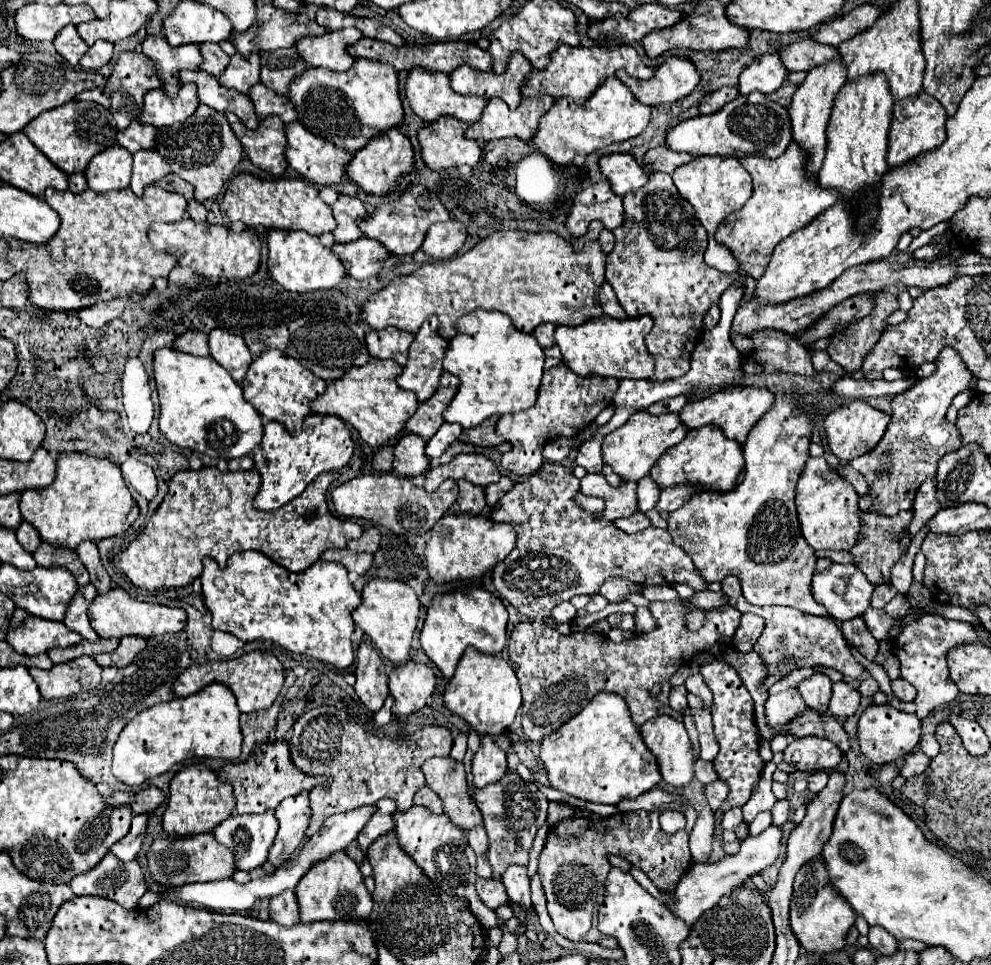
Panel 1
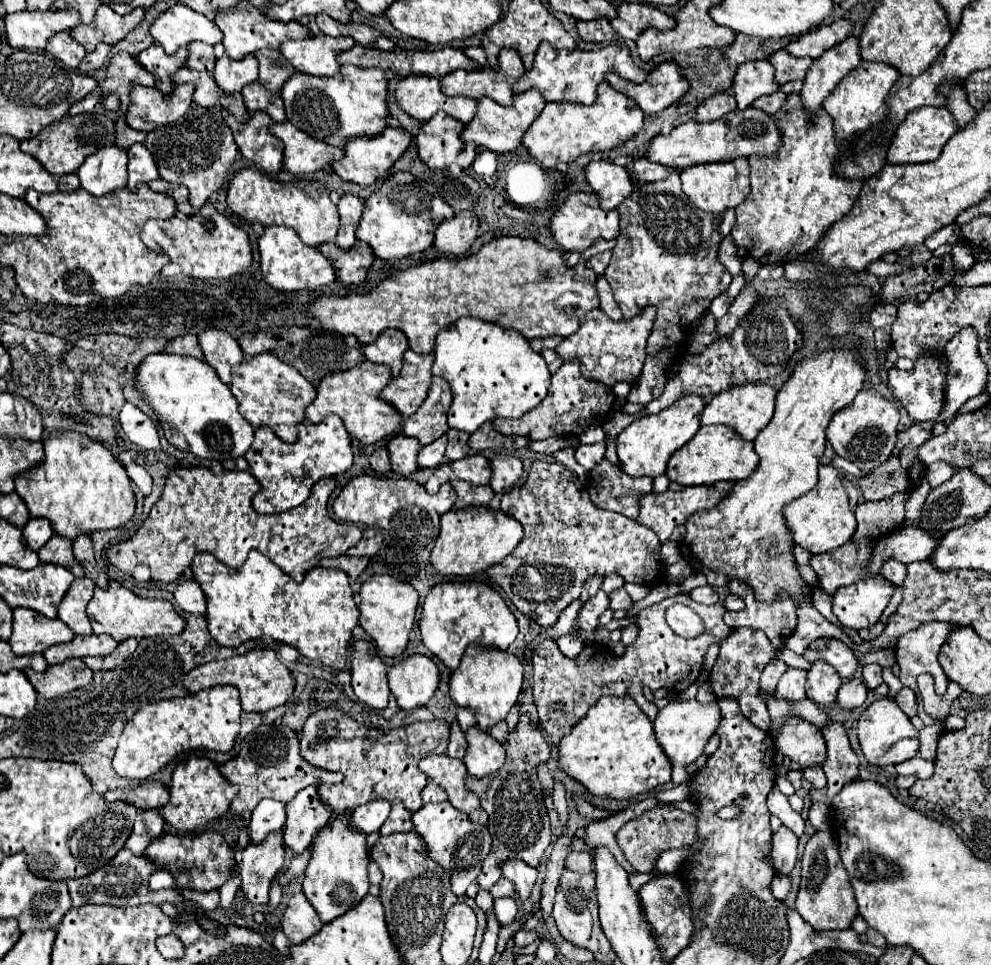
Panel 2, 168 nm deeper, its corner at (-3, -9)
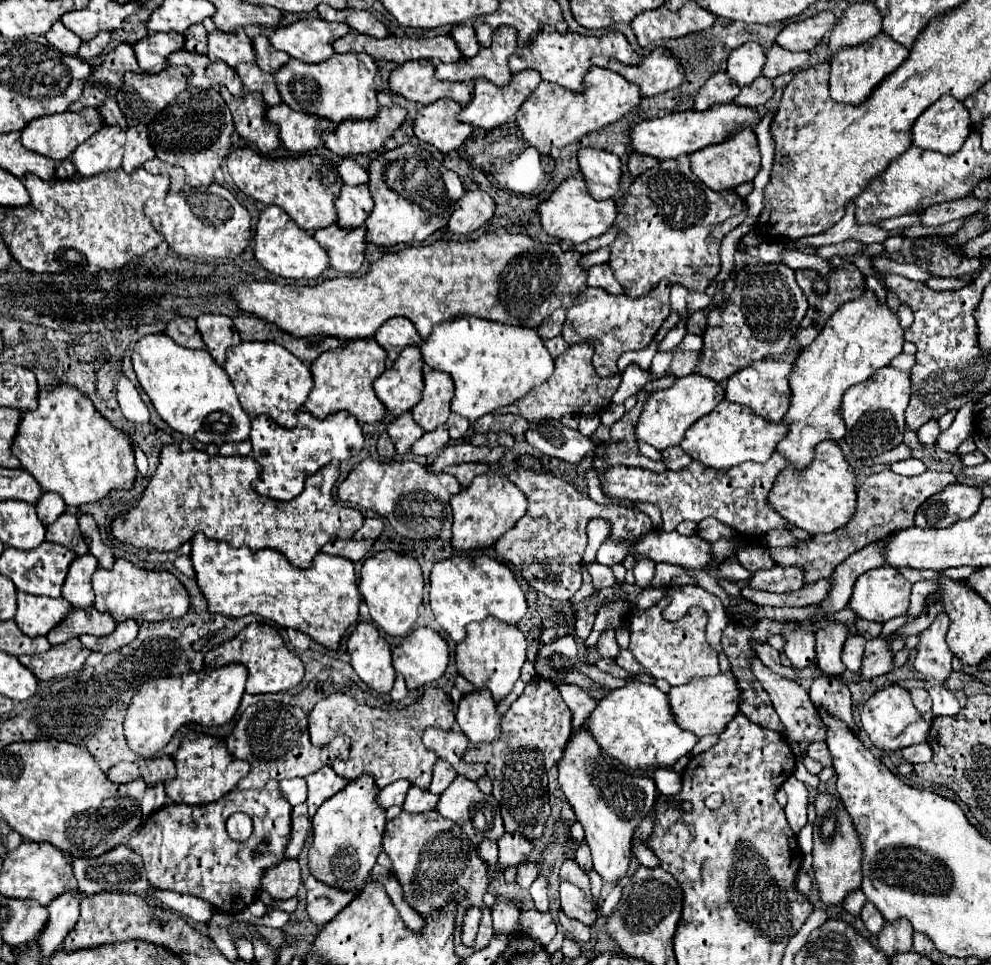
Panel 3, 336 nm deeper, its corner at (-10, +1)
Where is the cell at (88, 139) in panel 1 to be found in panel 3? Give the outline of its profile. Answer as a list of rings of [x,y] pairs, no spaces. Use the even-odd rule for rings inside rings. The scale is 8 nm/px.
[[[82,109],[78,113],[72,111],[64,111],[60,115],[46,115],[46,117],[38,117],[34,121],[30,121],[22,131],[22,145],[34,153],[40,153],[44,157],[50,157],[54,161],[64,161],[68,159],[74,149],[84,143],[88,137],[92,137],[92,133],[96,133],[102,127],[102,115],[98,113],[98,109]]]

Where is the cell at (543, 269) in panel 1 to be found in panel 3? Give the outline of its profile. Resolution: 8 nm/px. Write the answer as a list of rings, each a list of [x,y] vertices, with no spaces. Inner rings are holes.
[[[500,231],[500,233],[484,233],[480,235],[478,239],[464,239],[464,241],[436,241],[432,245],[424,245],[424,247],[406,247],[398,253],[388,253],[384,255],[382,259],[378,259],[372,269],[360,277],[358,283],[352,283],[352,279],[348,277],[336,277],[336,279],[330,279],[330,281],[324,281],[320,285],[278,285],[278,283],[262,283],[262,281],[252,281],[252,283],[240,283],[234,287],[234,291],[230,293],[230,297],[234,299],[236,307],[250,313],[250,315],[256,315],[260,317],[262,321],[268,321],[268,323],[274,323],[278,325],[284,333],[292,335],[292,337],[312,337],[312,335],[328,335],[328,337],[338,337],[338,339],[354,339],[354,337],[372,337],[378,327],[392,319],[392,317],[408,317],[414,327],[418,329],[420,337],[426,339],[430,335],[430,329],[442,321],[448,321],[448,319],[454,319],[454,317],[464,317],[464,315],[474,315],[474,317],[480,317],[480,319],[488,319],[488,321],[496,321],[496,323],[506,323],[506,325],[514,325],[514,327],[528,327],[528,329],[538,329],[540,323],[550,317],[550,313],[558,307],[568,307],[568,299],[570,299],[570,305],[574,305],[574,297],[578,297],[578,293],[586,289],[586,271],[578,265],[578,253],[576,251],[566,251],[562,255],[562,249],[556,245],[556,243],[540,243],[528,235],[512,235],[512,233],[506,233],[506,231]]]

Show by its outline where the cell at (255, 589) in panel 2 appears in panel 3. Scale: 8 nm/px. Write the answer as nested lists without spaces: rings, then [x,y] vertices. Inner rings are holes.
[[[196,533],[192,537],[190,559],[196,571],[196,583],[212,613],[222,613],[226,617],[256,613],[280,627],[302,631],[316,643],[334,651],[340,647],[346,629],[358,621],[358,605],[362,597],[356,585],[354,563],[346,561],[346,557],[318,553],[310,569],[298,569],[290,565],[280,551],[250,551],[248,547],[234,549]]]

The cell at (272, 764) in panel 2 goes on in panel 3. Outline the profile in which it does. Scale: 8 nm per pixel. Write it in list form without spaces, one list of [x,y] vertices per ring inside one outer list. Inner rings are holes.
[[[268,699],[246,707],[246,711],[236,721],[232,733],[226,737],[226,745],[236,759],[244,759],[250,763],[250,773],[242,781],[238,781],[238,787],[254,789],[266,785],[266,781],[270,779],[282,781],[290,777],[308,777],[324,765],[332,765],[336,757],[346,759],[350,739],[338,733],[328,745],[316,747],[310,743],[306,713],[302,711],[302,707]]]

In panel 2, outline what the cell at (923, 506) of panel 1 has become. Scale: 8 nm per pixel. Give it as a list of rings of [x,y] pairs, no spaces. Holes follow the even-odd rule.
[[[933,463],[927,467],[927,481],[931,485],[931,489],[939,487],[947,477],[951,477],[955,473],[955,469],[947,467],[947,463]]]

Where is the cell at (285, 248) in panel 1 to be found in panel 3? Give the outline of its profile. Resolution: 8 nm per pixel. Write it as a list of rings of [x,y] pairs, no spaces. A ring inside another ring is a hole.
[[[276,205],[266,207],[258,217],[254,233],[254,257],[266,271],[288,279],[316,279],[328,267],[326,251],[318,245],[318,241],[314,241],[310,233],[302,231],[290,219],[290,215]]]

